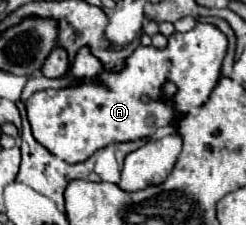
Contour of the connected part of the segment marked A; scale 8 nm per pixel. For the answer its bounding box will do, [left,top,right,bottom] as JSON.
[25,23,227,163]

